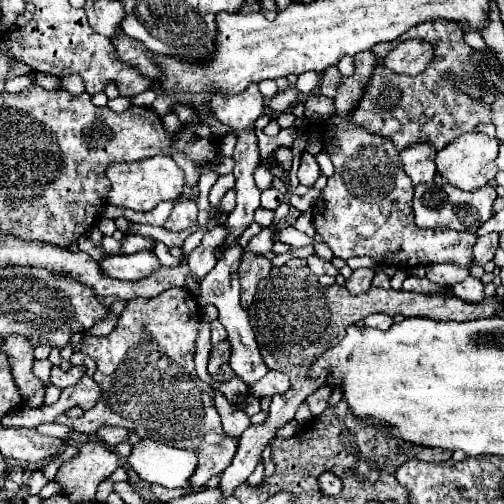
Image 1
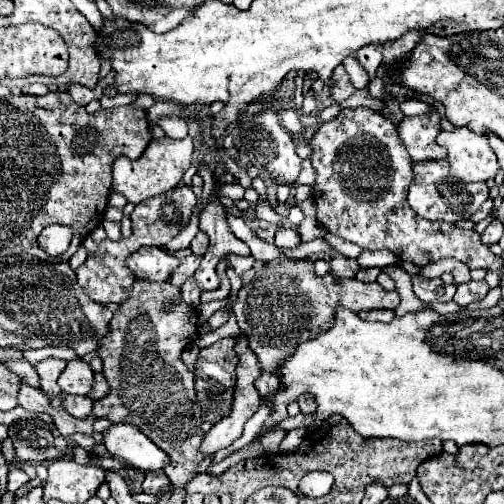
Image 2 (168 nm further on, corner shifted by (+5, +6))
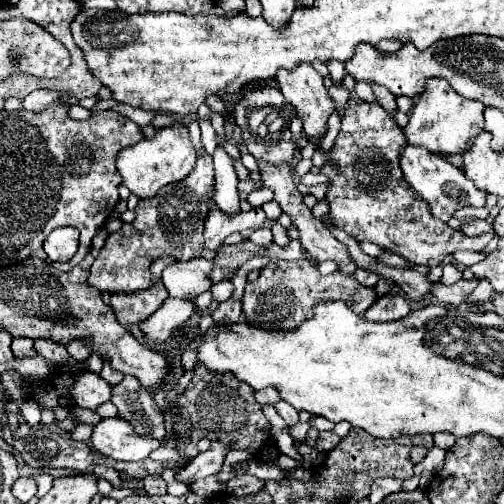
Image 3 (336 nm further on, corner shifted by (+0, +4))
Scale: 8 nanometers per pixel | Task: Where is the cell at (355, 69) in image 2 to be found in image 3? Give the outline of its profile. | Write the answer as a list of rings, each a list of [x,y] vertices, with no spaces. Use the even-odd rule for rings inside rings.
[[[370,84],[370,86],[372,86],[372,92],[376,96],[376,102],[392,116],[396,110],[396,96],[392,96],[392,92],[388,92],[388,88],[384,88],[380,84]]]

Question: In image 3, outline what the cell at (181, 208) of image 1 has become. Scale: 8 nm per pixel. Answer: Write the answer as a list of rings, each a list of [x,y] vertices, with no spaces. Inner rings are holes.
[[[208,154],[198,156],[196,168],[180,182],[164,186],[154,198],[140,200],[136,206],[136,220],[132,224],[124,224],[122,230],[108,234],[104,248],[100,250],[98,258],[94,260],[90,268],[90,274],[86,284],[100,290],[100,292],[110,292],[110,294],[120,294],[120,292],[136,292],[152,286],[152,276],[150,276],[150,262],[158,256],[172,254],[176,260],[190,260],[192,256],[200,256],[202,252],[202,228],[204,228],[204,216],[208,214],[208,200],[214,196],[214,172],[212,172],[212,158]]]

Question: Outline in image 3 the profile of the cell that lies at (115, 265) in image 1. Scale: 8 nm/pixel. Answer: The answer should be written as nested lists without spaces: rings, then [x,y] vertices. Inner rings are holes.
[[[192,258],[186,262],[176,260],[164,270],[164,282],[172,296],[198,296],[212,286],[212,282],[208,280],[210,270],[212,262],[206,258]]]

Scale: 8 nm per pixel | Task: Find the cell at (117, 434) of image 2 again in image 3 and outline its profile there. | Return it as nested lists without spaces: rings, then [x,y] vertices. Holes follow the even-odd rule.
[[[120,416],[100,420],[94,428],[92,444],[108,458],[124,462],[142,462],[158,446],[152,436],[136,434],[132,430],[132,424],[128,424]]]

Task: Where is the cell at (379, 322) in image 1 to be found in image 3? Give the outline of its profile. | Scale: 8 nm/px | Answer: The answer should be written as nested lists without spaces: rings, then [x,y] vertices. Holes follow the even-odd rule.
[[[386,294],[364,312],[364,318],[370,322],[390,322],[404,318],[408,312],[410,312],[410,304],[406,298],[396,294]]]

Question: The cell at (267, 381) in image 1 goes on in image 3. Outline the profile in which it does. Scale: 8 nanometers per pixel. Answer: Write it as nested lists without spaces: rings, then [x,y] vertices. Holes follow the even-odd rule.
[[[268,386],[268,388],[262,388],[262,390],[256,390],[254,396],[256,396],[256,400],[258,400],[260,404],[274,404],[274,402],[280,400],[278,388],[274,388],[274,386]]]

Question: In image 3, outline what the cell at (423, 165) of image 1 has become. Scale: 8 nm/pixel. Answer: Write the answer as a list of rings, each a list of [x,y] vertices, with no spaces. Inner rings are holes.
[[[428,80],[424,96],[420,96],[420,100],[414,104],[410,112],[410,122],[406,124],[404,134],[410,146],[426,148],[432,154],[460,154],[466,150],[468,140],[484,128],[482,112],[484,104],[480,104],[478,100],[464,98],[462,94],[450,90],[450,84],[446,80]]]

